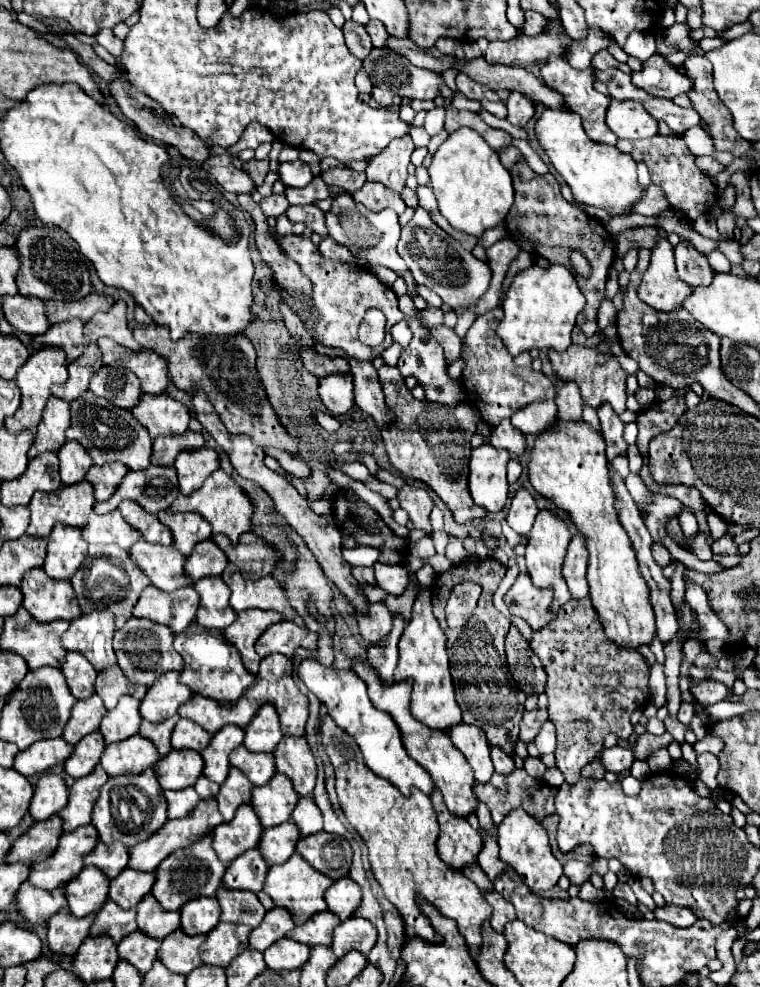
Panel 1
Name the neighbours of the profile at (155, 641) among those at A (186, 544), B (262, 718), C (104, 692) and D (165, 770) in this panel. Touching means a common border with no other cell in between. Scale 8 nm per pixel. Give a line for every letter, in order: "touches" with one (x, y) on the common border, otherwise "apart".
A: apart
B: apart
C: touches (127, 677)
D: apart

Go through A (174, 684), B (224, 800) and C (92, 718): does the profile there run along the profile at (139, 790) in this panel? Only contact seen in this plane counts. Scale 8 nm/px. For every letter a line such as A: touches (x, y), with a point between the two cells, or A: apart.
A: apart
B: apart
C: apart

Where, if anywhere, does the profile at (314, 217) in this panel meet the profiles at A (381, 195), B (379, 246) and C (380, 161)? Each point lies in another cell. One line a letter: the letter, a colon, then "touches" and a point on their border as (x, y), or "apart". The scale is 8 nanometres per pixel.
A: apart
B: touches (325, 224)
C: apart

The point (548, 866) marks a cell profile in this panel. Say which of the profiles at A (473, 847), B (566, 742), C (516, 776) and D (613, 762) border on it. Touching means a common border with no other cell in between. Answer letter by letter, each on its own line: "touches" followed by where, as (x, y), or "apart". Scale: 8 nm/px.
A: apart
B: apart
C: touches (524, 810)
D: apart

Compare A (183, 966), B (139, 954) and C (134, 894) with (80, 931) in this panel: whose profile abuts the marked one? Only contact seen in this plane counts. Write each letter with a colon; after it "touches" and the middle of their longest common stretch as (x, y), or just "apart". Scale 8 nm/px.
A: apart
B: apart
C: apart

